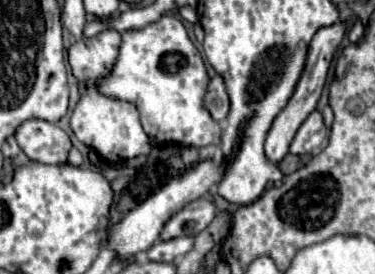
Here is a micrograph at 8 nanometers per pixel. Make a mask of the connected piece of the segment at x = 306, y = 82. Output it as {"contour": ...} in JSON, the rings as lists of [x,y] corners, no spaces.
{"contour":[[[337,23],[337,25],[331,25],[331,27],[325,27],[325,29],[319,29],[317,35],[313,37],[311,45],[309,45],[309,55],[307,55],[307,65],[305,65],[305,73],[301,75],[301,81],[297,83],[297,89],[289,101],[289,105],[277,115],[277,121],[273,121],[273,129],[269,131],[269,137],[265,141],[265,155],[267,159],[273,163],[273,165],[279,165],[283,161],[283,157],[289,153],[289,145],[297,133],[297,129],[301,127],[301,123],[315,111],[315,105],[319,101],[319,95],[321,95],[321,89],[325,85],[325,77],[327,77],[327,71],[329,71],[329,65],[331,65],[331,59],[333,59],[333,53],[337,49],[337,45],[341,43],[341,37],[345,33],[345,25],[343,23]]]}

